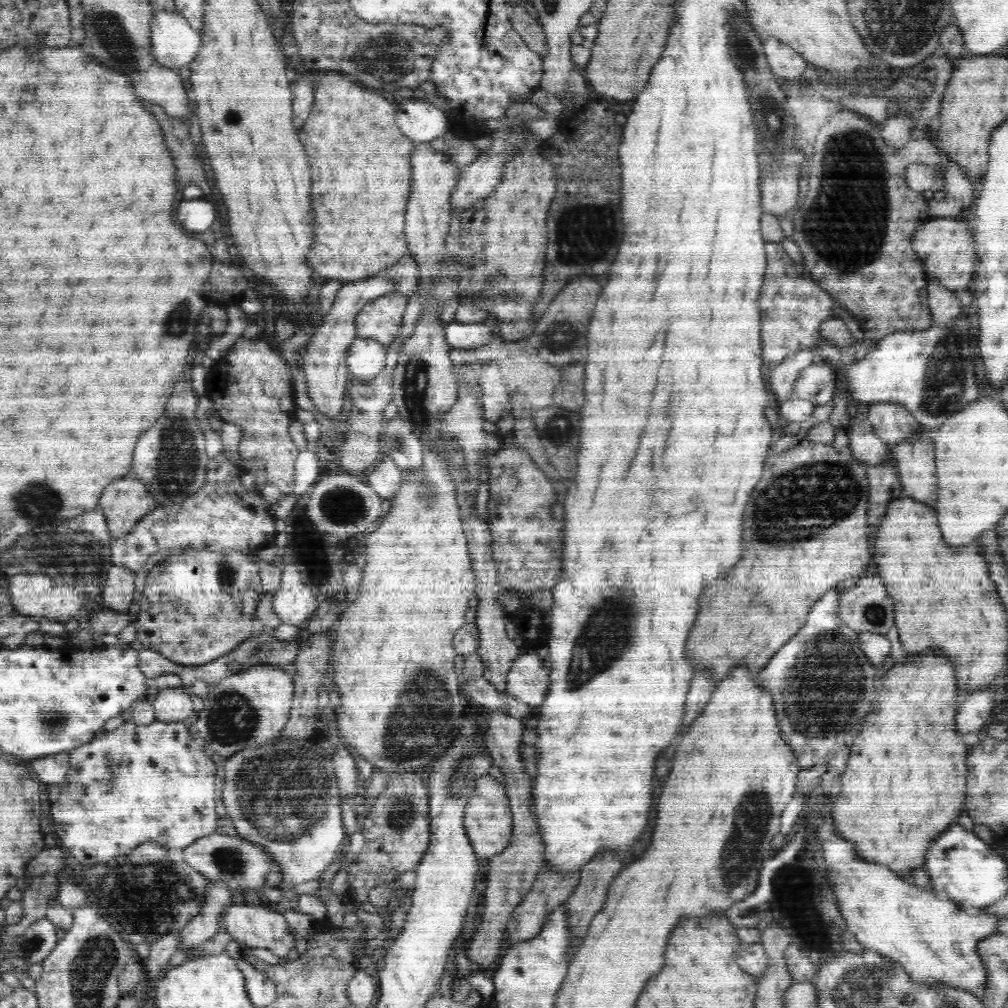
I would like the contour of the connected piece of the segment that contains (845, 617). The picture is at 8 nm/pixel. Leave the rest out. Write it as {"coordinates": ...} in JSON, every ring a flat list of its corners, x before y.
{"coordinates":[[878,576,860,580,856,586,852,581,849,589,840,594,840,618,858,633,887,634,894,628,892,608,892,599]]}

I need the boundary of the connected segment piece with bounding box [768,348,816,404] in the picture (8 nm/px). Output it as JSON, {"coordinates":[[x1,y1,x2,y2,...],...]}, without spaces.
{"coordinates":[[813,348,798,350,794,354,784,356,784,360,770,372,768,386,771,390,775,404,793,398,793,389,800,373,814,362]]}

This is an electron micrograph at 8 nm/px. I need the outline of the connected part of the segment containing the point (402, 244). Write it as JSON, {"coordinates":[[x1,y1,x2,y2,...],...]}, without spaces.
{"coordinates":[[336,73,328,74,321,78,322,82,316,86,316,102,312,108,312,114,308,118,308,122,298,130,298,138,304,144,306,152,308,152,308,160,310,160,310,170,312,170,312,208,314,208,314,232,318,236,318,244,314,244,314,250,308,256,308,262,312,264,312,268,316,270,318,276,328,278,329,280,340,280,342,284,352,283,376,275,384,271,388,266,396,264,403,256,408,253,408,244,406,244,406,232,404,232,404,214,406,214,406,202,410,196,410,166,411,152,413,151,414,142,400,132,400,127,396,124,396,111,388,100,384,100,382,96,376,96,340,76]]}

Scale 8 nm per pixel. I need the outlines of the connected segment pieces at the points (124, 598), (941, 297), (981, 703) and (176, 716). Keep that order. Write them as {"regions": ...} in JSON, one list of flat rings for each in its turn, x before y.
{"regions":[[[111,566,108,569,108,578,101,590,100,598,105,608,110,608,116,613,128,613,130,603,134,601,135,572,123,566]],[[928,283,927,297,933,324,943,325,955,321,962,312,960,300,955,291,950,291,940,283]],[[984,687,980,692,968,692,960,700,960,710,956,718,956,726,962,734,977,734,985,729,994,710,994,696,989,687]],[[183,686,160,690,151,698,156,720,183,721,194,714,199,703,191,693,191,689]]]}

